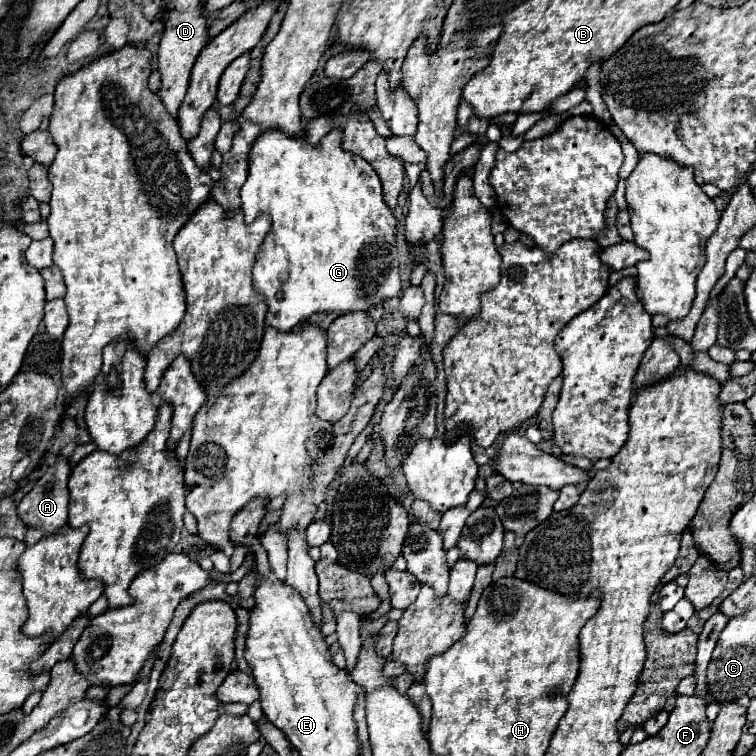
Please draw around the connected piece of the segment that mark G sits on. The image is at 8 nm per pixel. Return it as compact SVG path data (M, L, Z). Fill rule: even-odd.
M266 129L260 137L256 137L256 141L250 147L250 161L248 161L248 179L242 185L242 211L248 223L252 223L260 213L268 213L272 217L272 227L256 255L256 263L252 269L254 275L254 289L258 293L262 293L266 297L268 303L268 317L266 323L280 329L280 331L290 331L292 327L296 327L302 319L310 317L312 313L324 313L324 311L368 311L372 305L376 303L384 303L386 299L392 299L400 293L400 275L398 275L398 253L396 253L396 237L394 237L394 227L396 227L396 219L394 213L390 211L390 207L386 205L384 197L382 197L382 185L380 185L380 177L378 173L372 169L372 165L368 165L368 161L364 161L358 155L352 155L348 151L342 149L342 131L340 129L332 129L318 145L310 145L304 139L304 133L298 137L290 137L288 133L284 133L282 129Z

